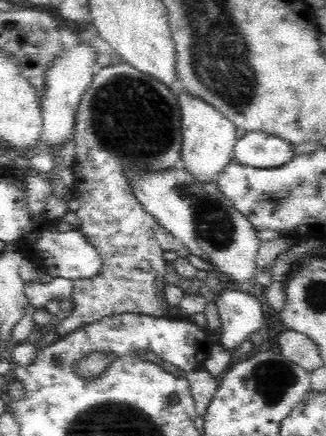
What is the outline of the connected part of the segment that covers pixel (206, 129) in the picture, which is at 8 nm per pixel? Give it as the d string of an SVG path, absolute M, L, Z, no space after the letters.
M177 88L179 105L181 105L181 133L183 134L183 145L181 151L182 167L191 175L205 183L216 183L217 177L223 173L223 169L233 161L235 153L235 124L227 119L218 109L209 105L202 99L195 98L181 88Z

